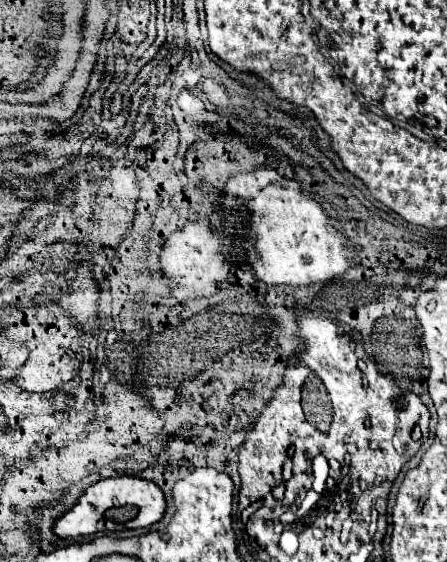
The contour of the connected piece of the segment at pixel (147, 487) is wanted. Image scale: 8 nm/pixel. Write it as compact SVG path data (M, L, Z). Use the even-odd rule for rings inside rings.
M120 475L120 477L110 477L110 479L102 479L94 485L90 485L86 491L80 493L78 501L74 503L72 509L68 509L64 515L60 515L54 521L54 533L60 539L76 539L76 537L84 537L84 535L94 535L100 531L100 521L104 517L106 509L112 507L136 507L138 513L134 519L124 523L124 529L136 529L136 527L148 527L156 521L162 519L164 509L166 509L166 501L164 501L164 493L150 481L138 479L138 477L128 477L128 475Z

